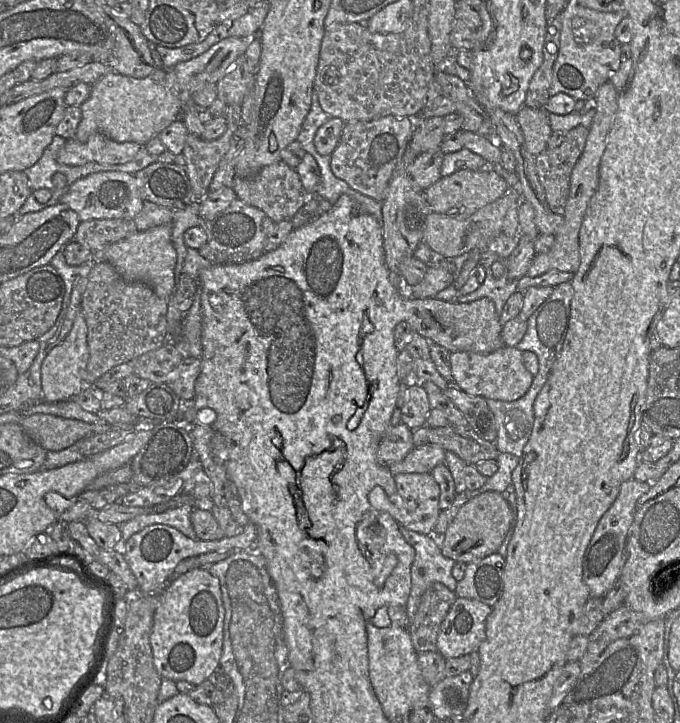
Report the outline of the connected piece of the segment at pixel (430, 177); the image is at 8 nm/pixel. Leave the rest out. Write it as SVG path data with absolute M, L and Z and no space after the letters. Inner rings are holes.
M438 148L421 153L414 159L410 166L410 176L421 191L425 191L441 178L444 155Z

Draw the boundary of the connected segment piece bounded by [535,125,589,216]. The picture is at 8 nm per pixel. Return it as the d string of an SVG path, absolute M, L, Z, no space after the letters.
M579 125L566 133L558 147L546 148L535 158L538 178L549 208L555 214L564 215L571 173L584 150L588 134L589 129Z

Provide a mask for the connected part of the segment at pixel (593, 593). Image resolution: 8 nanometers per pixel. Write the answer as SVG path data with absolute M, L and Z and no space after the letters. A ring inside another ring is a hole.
M634 478L623 482L617 498L601 517L586 548L582 565L583 581L589 589L590 598L603 598L619 579L626 561L626 541L637 501L651 487L652 482L641 482Z

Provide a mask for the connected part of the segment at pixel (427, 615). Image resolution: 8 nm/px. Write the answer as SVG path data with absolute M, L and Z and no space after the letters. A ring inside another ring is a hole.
M440 582L431 584L424 592L420 599L415 616L409 621L409 633L416 653L425 651L438 651L436 641L440 625L456 598L457 596L455 591L449 590Z

